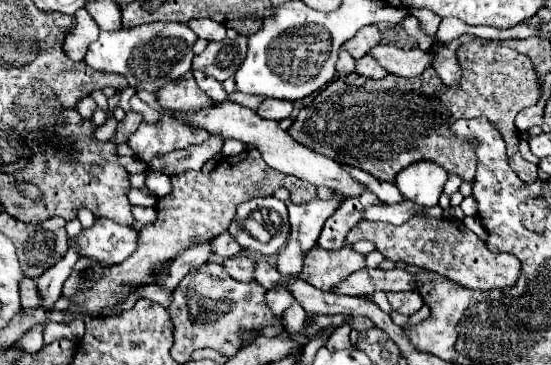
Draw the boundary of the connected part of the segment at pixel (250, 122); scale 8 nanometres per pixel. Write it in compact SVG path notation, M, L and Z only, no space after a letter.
M135 94L130 98L130 110L132 112L138 112L144 122L148 124L156 124L162 120L162 116L166 114L172 114L176 118L182 118L184 122L192 124L192 126L198 126L198 128L204 128L206 132L214 134L214 136L220 136L222 140L240 140L242 144L246 146L256 146L264 158L264 162L274 168L274 170L280 170L284 174L292 174L296 178L302 178L314 186L326 186L330 188L332 192L340 194L342 198L350 198L350 196L360 196L366 186L352 178L338 162L322 156L322 154L316 154L316 152L310 152L310 148L298 144L296 140L292 140L280 126L276 120L262 120L254 110L250 108L244 108L240 104L234 104L234 102L226 102L226 104L216 104L216 106L206 106L206 108L200 108L200 110L194 110L194 112L174 112L174 110L154 110L150 108L146 102L142 102L140 98Z

